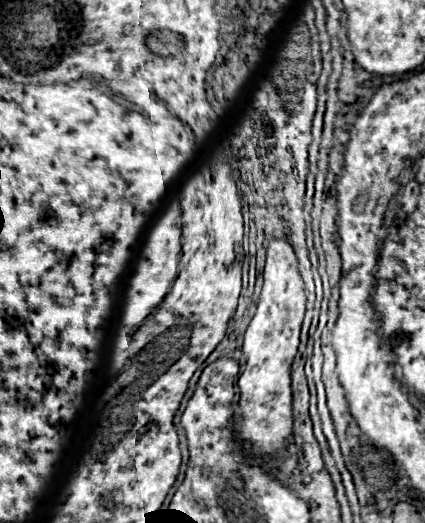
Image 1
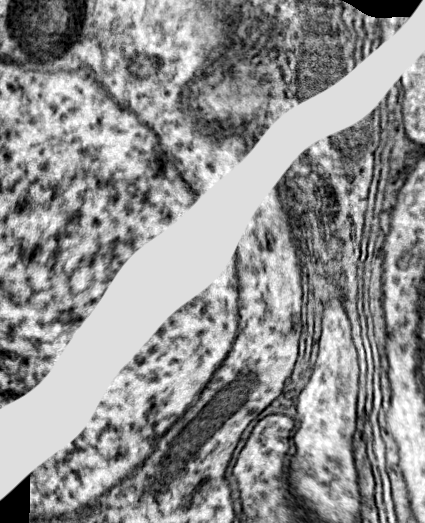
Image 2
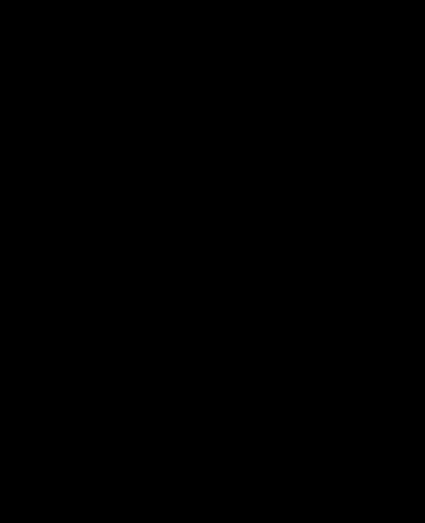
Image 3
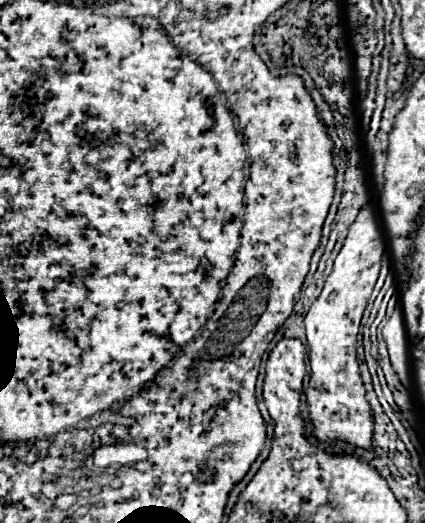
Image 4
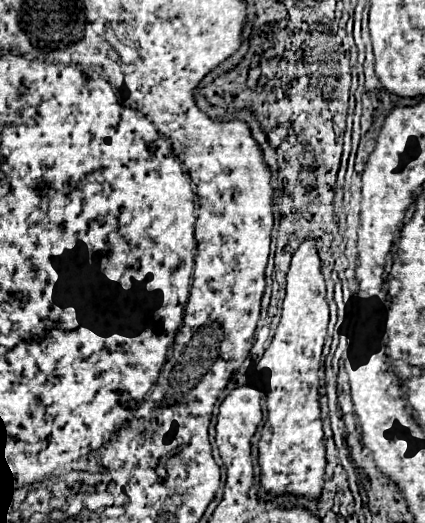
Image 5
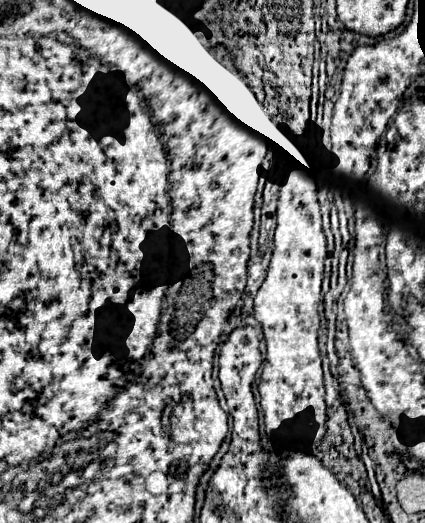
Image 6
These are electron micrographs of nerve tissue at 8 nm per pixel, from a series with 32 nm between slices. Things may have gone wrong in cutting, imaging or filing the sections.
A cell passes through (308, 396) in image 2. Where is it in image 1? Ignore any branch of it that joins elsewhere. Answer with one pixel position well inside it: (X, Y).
(272, 339)

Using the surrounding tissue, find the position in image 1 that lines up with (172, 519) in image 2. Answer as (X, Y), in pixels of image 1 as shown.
(119, 478)

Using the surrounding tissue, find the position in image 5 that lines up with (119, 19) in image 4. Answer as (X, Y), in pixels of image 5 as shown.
(68, 70)

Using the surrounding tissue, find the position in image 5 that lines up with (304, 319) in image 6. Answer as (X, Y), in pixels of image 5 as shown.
(306, 381)

